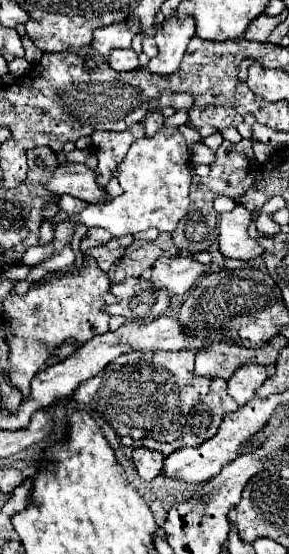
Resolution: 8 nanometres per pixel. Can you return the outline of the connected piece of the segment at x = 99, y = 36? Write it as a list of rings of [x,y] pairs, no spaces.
[[[137,21],[127,25],[127,23],[119,23],[119,25],[107,25],[107,27],[101,27],[93,33],[93,43],[91,43],[91,49],[101,53],[103,59],[107,61],[107,55],[113,51],[113,49],[121,49],[121,47],[131,47],[131,39],[135,37],[139,25]]]

